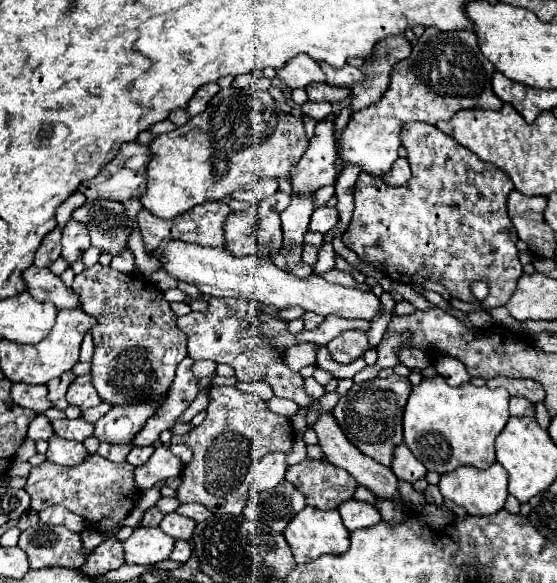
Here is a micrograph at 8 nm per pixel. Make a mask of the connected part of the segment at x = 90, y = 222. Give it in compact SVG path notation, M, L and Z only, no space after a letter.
M88 200L74 212L72 218L88 226L92 246L100 248L102 252L116 256L128 248L130 226L124 226L126 216L122 204L116 204L112 200Z

